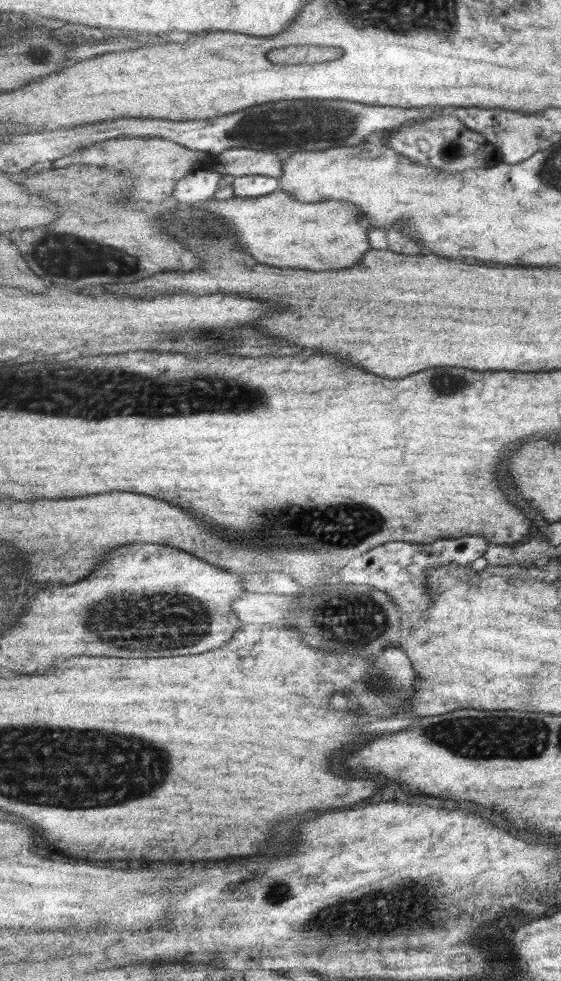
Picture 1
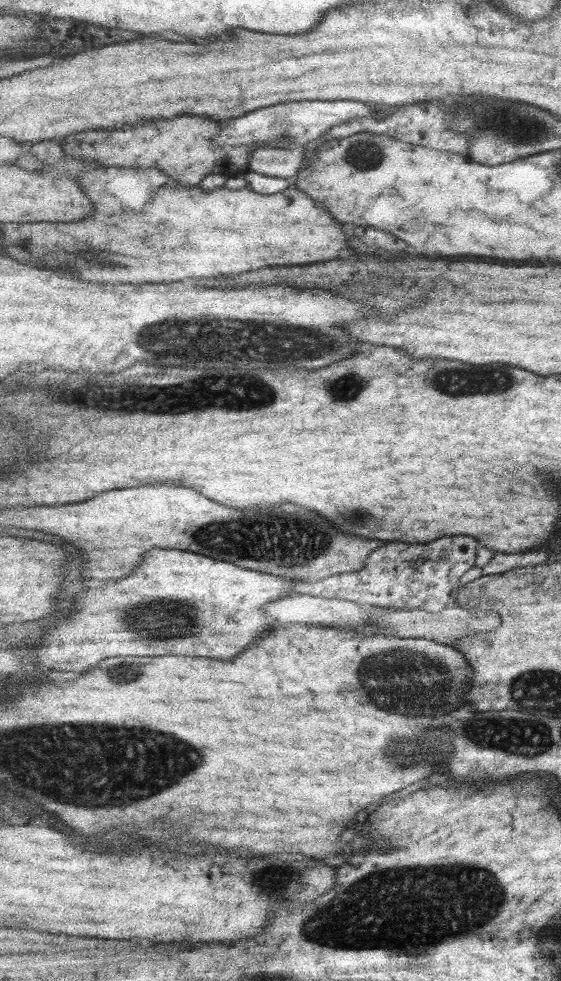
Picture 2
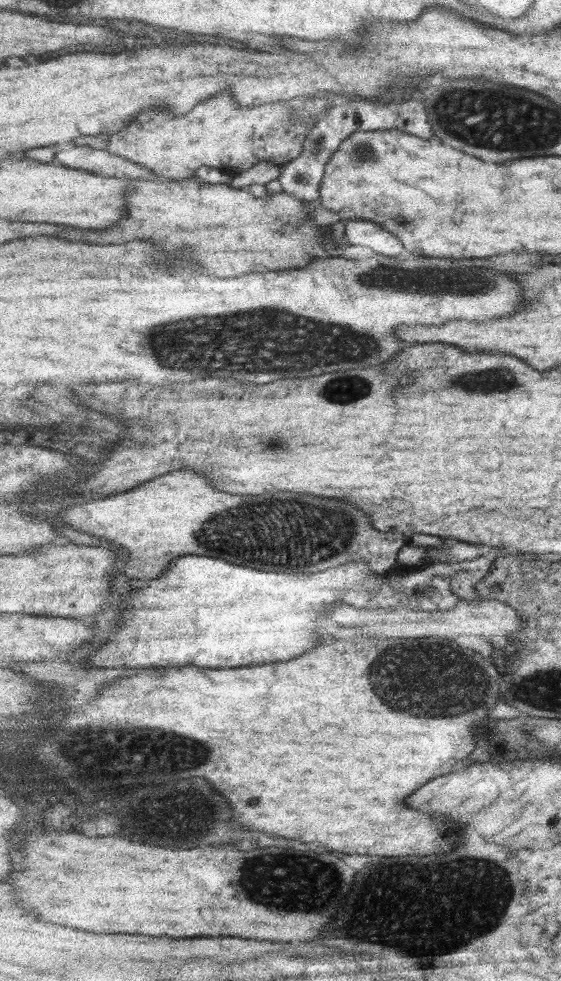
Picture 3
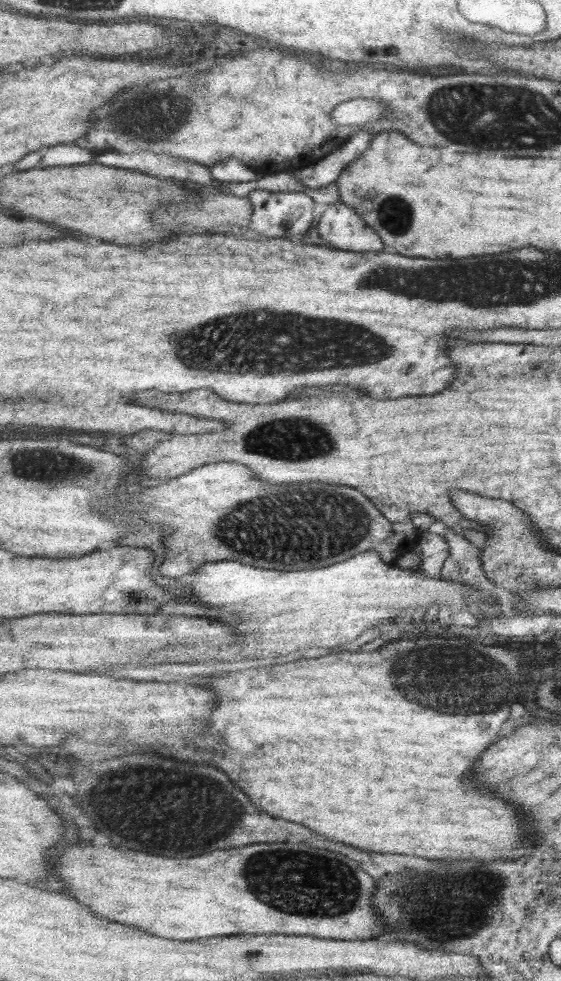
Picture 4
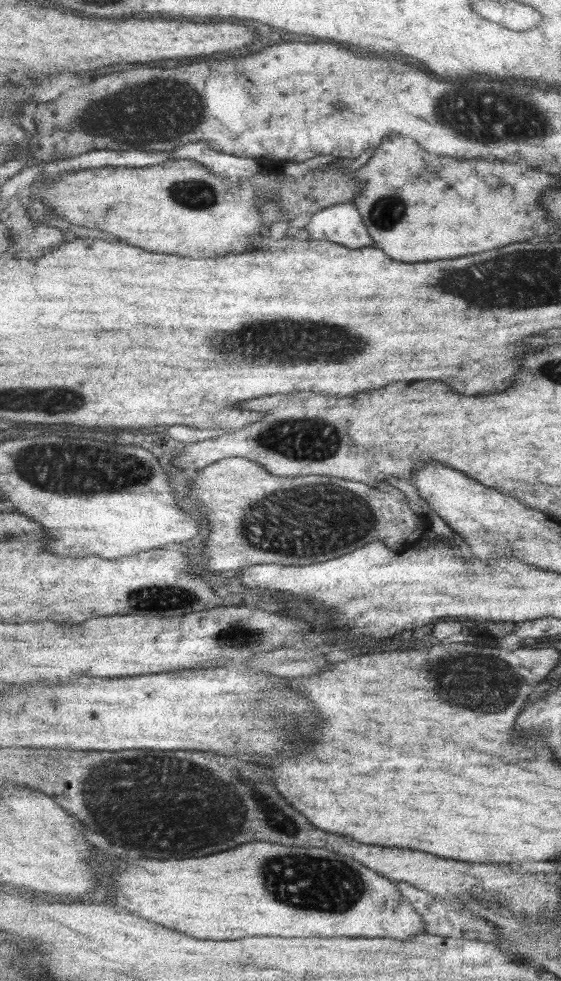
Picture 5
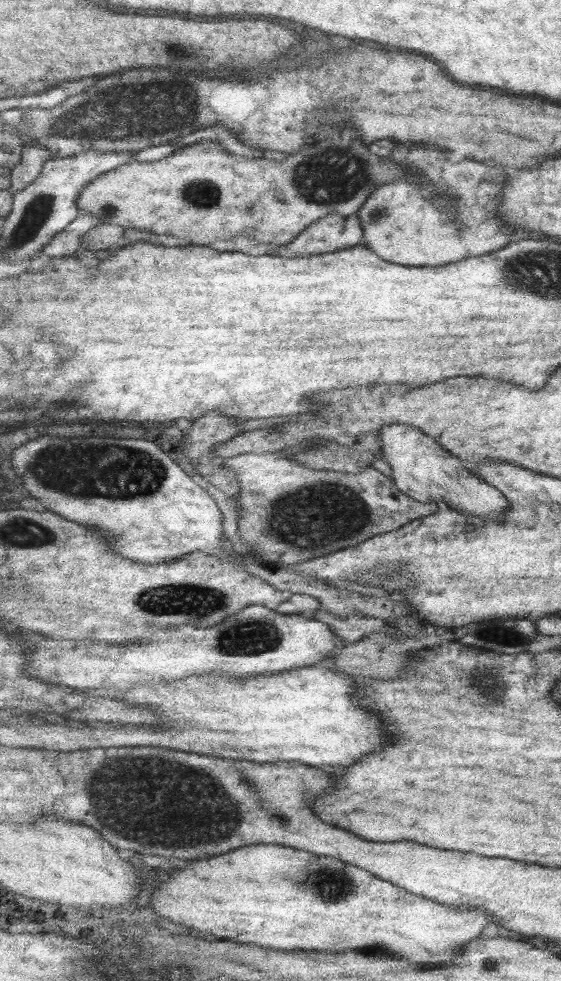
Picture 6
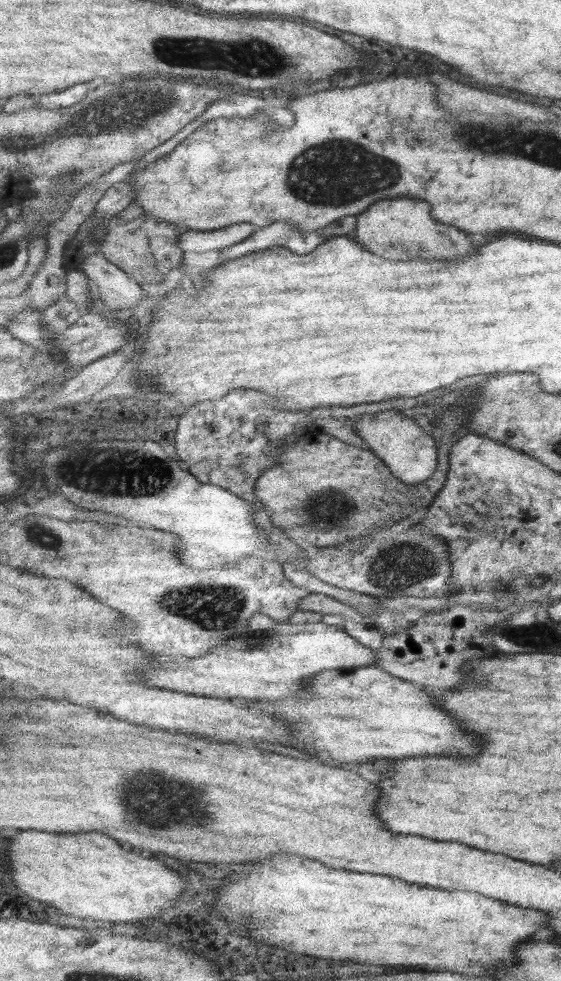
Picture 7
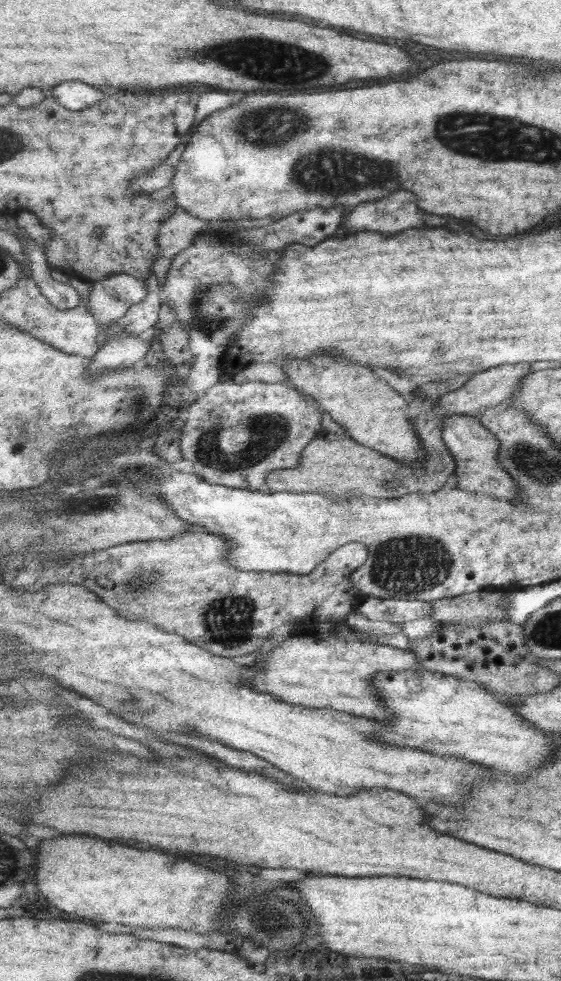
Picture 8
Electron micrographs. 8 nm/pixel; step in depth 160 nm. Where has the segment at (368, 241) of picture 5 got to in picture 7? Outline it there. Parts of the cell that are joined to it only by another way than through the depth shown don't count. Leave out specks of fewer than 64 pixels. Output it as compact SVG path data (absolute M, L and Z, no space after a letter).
M347 216L345 218L341 218L339 221L333 222L333 224L330 224L325 228L303 232L300 230L300 228L298 228L298 226L294 226L292 222L282 220L281 222L276 222L275 224L258 228L249 238L245 239L243 242L239 242L239 244L236 244L235 246L228 246L228 248L225 248L227 250L225 250L224 253L221 253L222 256L218 260L219 264L214 265L209 269L208 272L201 273L200 275L205 276L203 279L206 279L206 276L215 267L222 265L224 262L229 262L230 260L238 259L244 257L245 255L257 253L258 251L264 251L277 246L286 246L289 250L292 250L297 254L309 254L317 247L319 247L321 243L327 242L330 238L335 236L353 237L356 232L357 223L358 220L356 216Z

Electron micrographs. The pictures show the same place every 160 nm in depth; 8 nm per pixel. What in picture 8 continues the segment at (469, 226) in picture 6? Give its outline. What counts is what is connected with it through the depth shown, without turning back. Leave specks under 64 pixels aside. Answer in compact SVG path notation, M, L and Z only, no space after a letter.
M396 190L392 192L390 196L384 196L377 201L365 202L349 211L348 216L342 224L342 231L345 234L379 232L391 237L409 228L427 229L430 228L430 226L447 227L445 217L439 219L438 215L427 216L428 213L420 209L415 202L417 202L417 195L405 190Z

